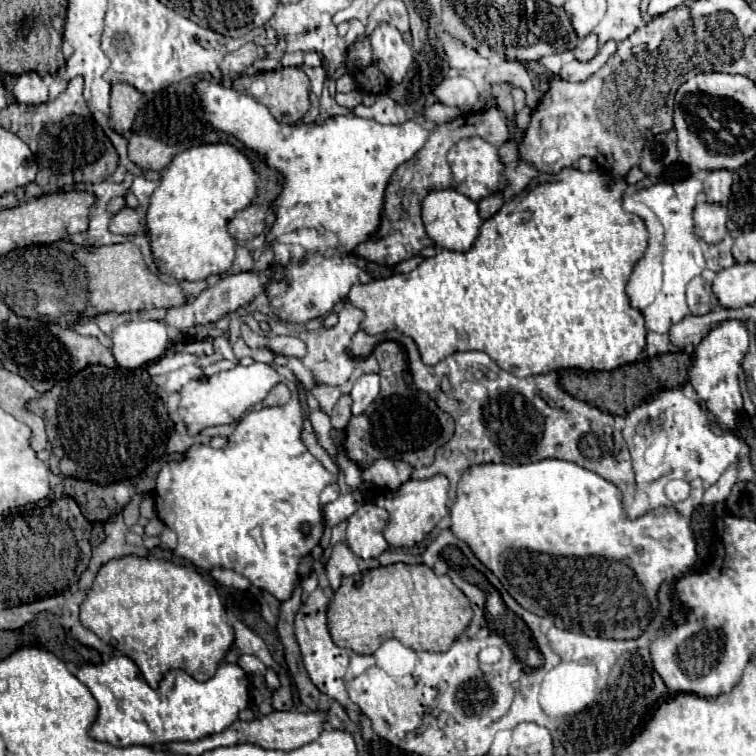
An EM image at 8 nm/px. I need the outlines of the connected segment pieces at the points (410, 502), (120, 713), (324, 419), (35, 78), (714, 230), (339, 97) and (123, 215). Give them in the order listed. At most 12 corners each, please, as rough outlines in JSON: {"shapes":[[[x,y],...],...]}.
{"shapes":[[[448,478],[408,480],[372,502],[384,538],[412,548],[448,514]],[[126,656],[82,664],[98,702],[88,734],[112,746],[194,742],[248,708],[226,664],[172,670],[152,690]],[[322,410],[310,412],[318,444],[336,462],[336,444],[330,438],[330,418]],[[36,72],[16,80],[16,102],[48,102],[48,86]],[[716,202],[694,208],[696,232],[718,244],[726,228],[726,208]],[[358,90],[336,94],[340,106],[352,110],[362,102]],[[122,208],[110,218],[112,234],[136,234],[142,230],[134,208]]]}

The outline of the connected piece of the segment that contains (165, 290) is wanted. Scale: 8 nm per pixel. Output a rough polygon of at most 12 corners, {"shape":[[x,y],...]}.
{"shape":[[132,242],[80,248],[92,314],[172,308]]}

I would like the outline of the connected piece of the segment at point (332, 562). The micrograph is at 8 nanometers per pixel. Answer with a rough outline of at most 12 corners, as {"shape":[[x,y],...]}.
{"shape":[[338,542],[326,564],[332,590],[342,578],[358,574],[358,558]]}

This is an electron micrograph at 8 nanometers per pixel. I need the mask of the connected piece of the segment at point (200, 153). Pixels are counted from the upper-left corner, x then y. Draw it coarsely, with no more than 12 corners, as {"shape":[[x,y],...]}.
{"shape":[[230,144],[178,154],[146,210],[158,270],[228,272],[254,196]]}

